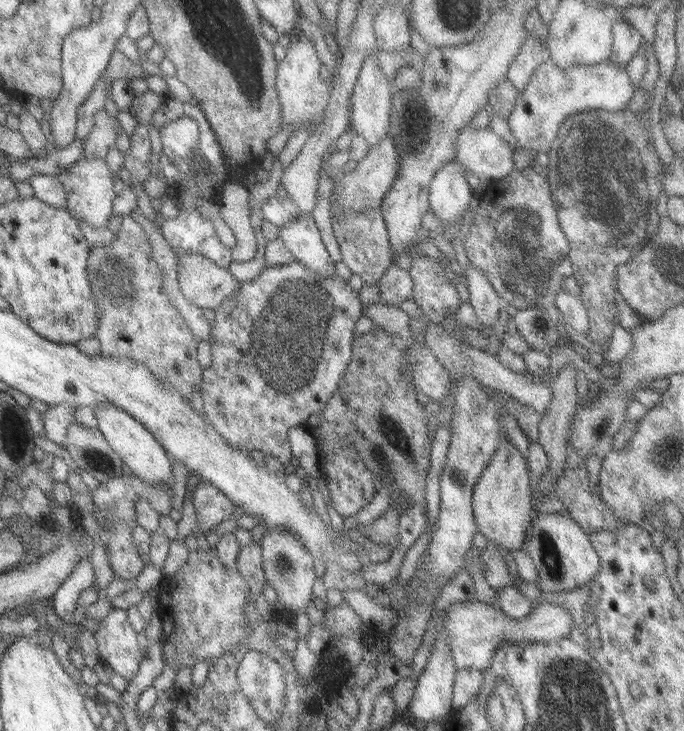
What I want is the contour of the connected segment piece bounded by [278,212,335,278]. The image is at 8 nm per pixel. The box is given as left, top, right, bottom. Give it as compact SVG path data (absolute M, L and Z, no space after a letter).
M311 212L278 229L278 239L294 259L314 274L329 278L335 274L335 261L329 256Z

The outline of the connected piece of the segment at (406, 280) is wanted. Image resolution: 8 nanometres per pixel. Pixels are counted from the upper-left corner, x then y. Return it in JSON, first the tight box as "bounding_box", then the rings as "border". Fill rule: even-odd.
{"bounding_box":[377,264,413,307],"border":[[[393,264],[377,282],[379,304],[399,307],[404,301],[412,299],[413,280],[408,270]]]}

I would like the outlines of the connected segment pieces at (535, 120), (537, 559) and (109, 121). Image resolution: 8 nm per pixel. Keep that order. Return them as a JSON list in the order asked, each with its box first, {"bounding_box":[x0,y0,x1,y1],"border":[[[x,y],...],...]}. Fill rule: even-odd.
[{"bounding_box":[507,59,639,153],"border":[[[549,59],[531,76],[525,90],[518,93],[507,118],[508,126],[518,142],[517,148],[511,146],[511,149],[514,153],[521,148],[546,153],[570,115],[594,110],[618,112],[630,106],[637,90],[639,87],[631,81],[625,67],[616,66],[610,60],[590,66],[577,64],[560,70]]]},{"bounding_box":[524,513,600,597],"border":[[[537,513],[533,515],[531,526],[528,530],[528,539],[524,545],[524,551],[533,560],[538,572],[537,584],[541,592],[550,592],[553,596],[561,597],[565,592],[589,586],[600,572],[600,559],[592,546],[589,534],[576,524],[568,514]]]},{"bounding_box":[83,109,120,158],"border":[[[102,109],[94,115],[94,126],[86,141],[83,141],[83,158],[105,158],[108,148],[115,149],[115,142],[120,132],[119,127],[114,123],[115,118],[111,118]]]}]

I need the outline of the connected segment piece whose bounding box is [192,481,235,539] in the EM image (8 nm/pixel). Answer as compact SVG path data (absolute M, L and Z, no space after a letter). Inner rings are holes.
M201 481L194 491L192 501L197 518L197 527L192 535L196 539L201 534L214 532L214 528L233 515L235 508L230 499L224 496L224 493Z

